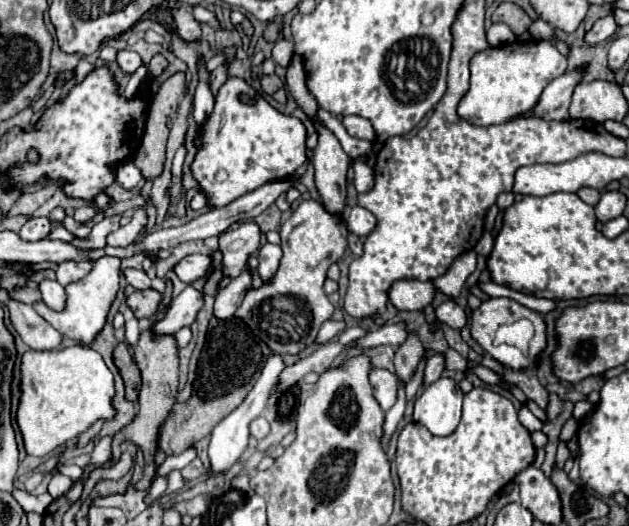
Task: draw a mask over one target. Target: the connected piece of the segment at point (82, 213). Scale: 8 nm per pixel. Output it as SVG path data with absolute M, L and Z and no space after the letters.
M87 205L87 207L79 207L79 209L75 209L75 219L77 221L81 221L81 223L87 223L87 221L91 221L95 215L97 215L97 207L95 205Z

